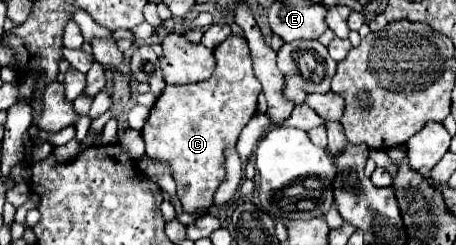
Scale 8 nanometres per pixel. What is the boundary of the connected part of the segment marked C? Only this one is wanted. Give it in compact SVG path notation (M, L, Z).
M232 34L214 50L214 54L214 74L198 84L166 86L142 128L146 156L170 164L178 198L188 214L208 212L212 206L214 192L224 180L222 150L236 146L240 130L256 112L256 98L262 90L258 78L254 76L250 50L244 38Z

